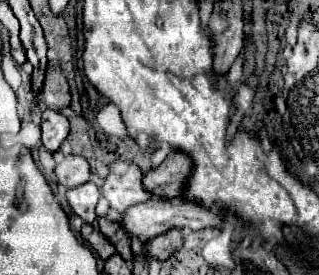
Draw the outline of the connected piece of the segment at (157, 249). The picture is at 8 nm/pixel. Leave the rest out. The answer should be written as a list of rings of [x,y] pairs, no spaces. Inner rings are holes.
[[[168,231],[166,235],[158,235],[158,237],[154,237],[154,239],[150,239],[148,243],[146,243],[146,255],[148,257],[158,257],[158,259],[166,259],[166,257],[170,257],[176,249],[180,249],[180,245],[182,245],[182,237],[180,237],[180,231]]]

